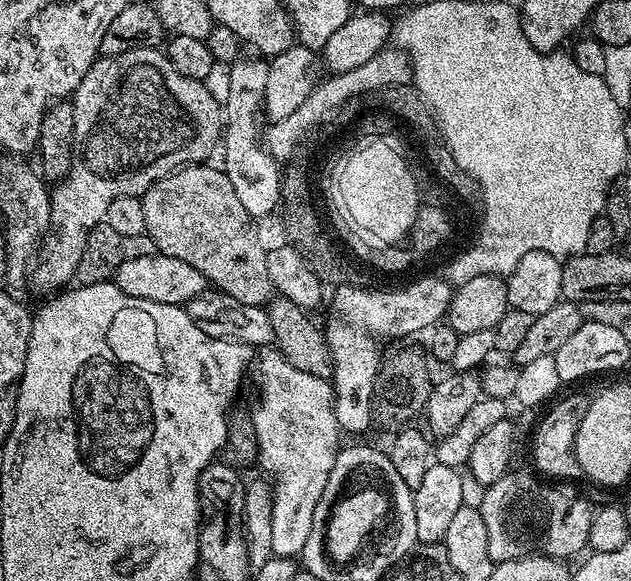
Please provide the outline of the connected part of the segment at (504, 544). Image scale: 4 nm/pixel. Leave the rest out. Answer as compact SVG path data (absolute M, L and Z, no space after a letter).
M509 470L498 482L483 489L484 497L478 501L482 520L486 522L486 536L490 538L490 556L494 562L522 559L524 556L550 556L555 560L567 561L588 548L588 535L592 525L594 507L575 488L572 482L549 482L539 475Z

